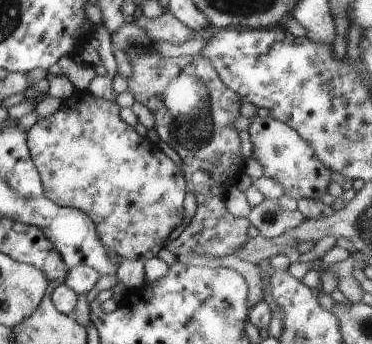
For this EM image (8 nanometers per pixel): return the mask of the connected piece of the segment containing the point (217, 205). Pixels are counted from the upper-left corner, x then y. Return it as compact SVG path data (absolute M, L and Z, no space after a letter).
M157 52L141 53L131 64L132 75L125 77L128 90L135 101L153 113L155 132L160 140L179 154L187 192L192 192L198 202L195 217L177 238L168 240L164 248L182 256L190 251L213 258L234 254L249 238L247 228L252 226L247 218L235 218L225 205L229 188L236 186L237 179L244 174L241 140L233 127L243 104L240 96L225 86L215 67L201 55L163 57Z

